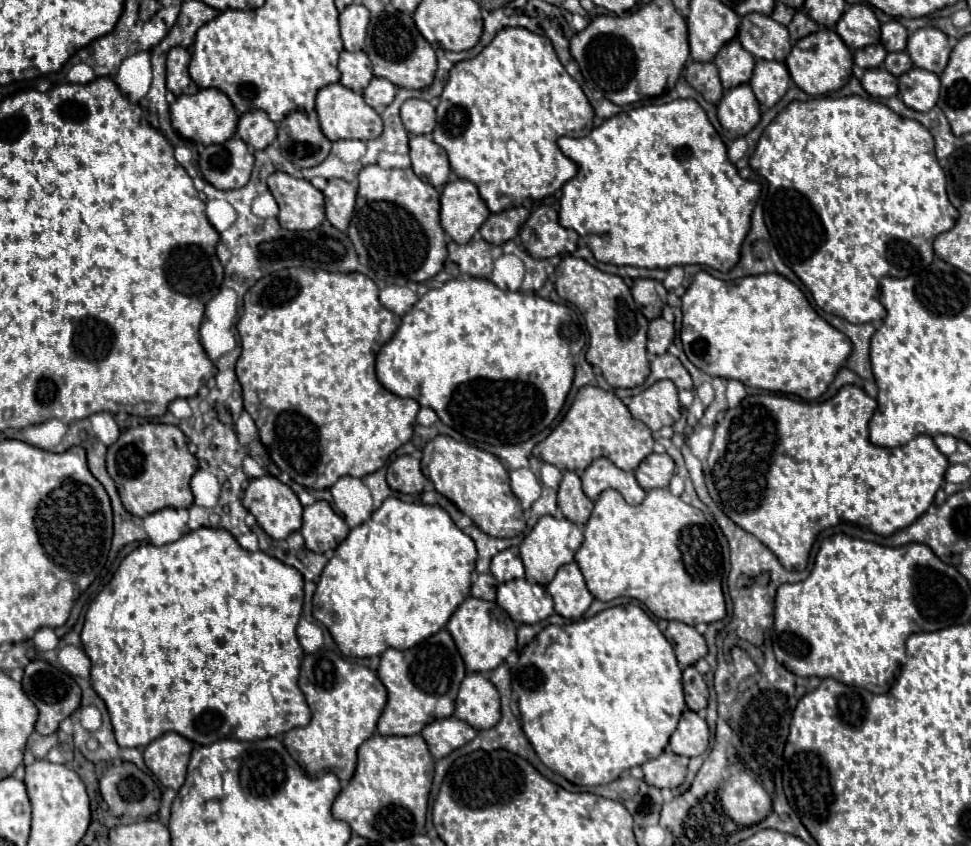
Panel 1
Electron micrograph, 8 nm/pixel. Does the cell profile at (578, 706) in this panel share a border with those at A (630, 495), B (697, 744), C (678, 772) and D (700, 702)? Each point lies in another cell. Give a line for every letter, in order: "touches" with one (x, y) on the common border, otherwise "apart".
A: apart
B: touches (675, 728)
C: touches (656, 757)
D: touches (683, 689)

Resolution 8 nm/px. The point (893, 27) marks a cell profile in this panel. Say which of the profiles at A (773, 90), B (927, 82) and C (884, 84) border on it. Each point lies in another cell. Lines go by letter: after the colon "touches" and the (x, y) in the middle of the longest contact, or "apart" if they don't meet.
A: apart
B: apart
C: apart

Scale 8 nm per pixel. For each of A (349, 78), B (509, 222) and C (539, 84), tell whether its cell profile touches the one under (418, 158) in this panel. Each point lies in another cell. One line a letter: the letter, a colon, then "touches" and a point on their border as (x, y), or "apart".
A: apart
B: apart
C: touches (445, 152)

